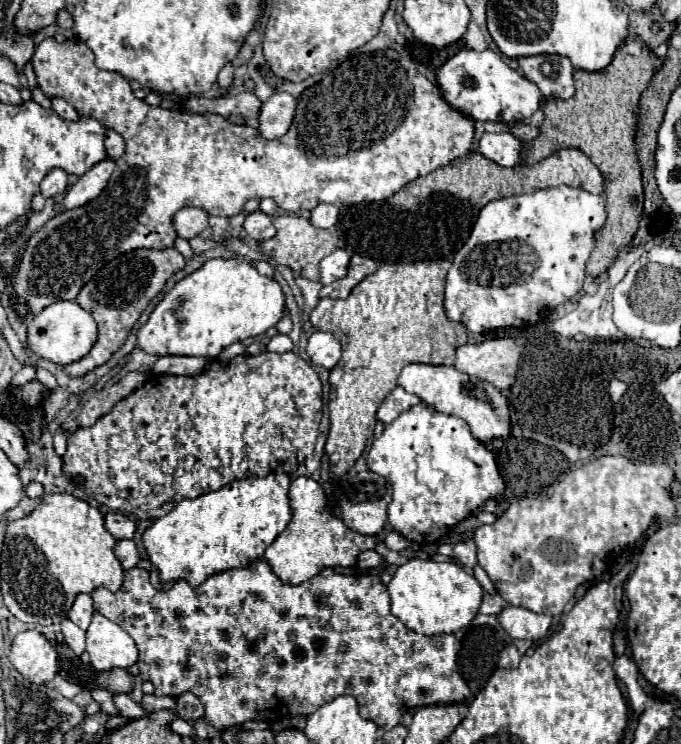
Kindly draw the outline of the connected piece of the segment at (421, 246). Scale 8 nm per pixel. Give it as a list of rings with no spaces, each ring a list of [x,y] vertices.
[[[562,149],[554,153],[552,157],[542,159],[540,163],[534,165],[516,165],[512,169],[500,167],[494,161],[486,159],[484,155],[472,151],[468,157],[452,161],[452,165],[440,167],[424,177],[418,177],[416,181],[404,185],[396,195],[388,197],[382,203],[362,203],[354,205],[342,211],[340,215],[340,227],[346,239],[346,245],[350,247],[352,253],[372,257],[378,263],[412,263],[412,261],[422,261],[422,259],[454,259],[456,251],[462,249],[466,239],[470,237],[470,231],[478,219],[480,209],[502,197],[510,195],[524,195],[532,193],[538,189],[548,189],[548,187],[558,187],[558,185],[568,185],[568,187],[578,187],[588,193],[600,195],[604,193],[604,177],[600,177],[598,167],[580,151],[580,149]]]

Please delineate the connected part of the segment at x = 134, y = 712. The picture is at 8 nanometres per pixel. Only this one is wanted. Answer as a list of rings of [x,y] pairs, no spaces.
[[[114,695],[114,703],[116,703],[120,715],[126,717],[126,719],[138,719],[138,717],[148,715],[148,711],[144,711],[138,703],[134,703],[130,699],[130,695]]]

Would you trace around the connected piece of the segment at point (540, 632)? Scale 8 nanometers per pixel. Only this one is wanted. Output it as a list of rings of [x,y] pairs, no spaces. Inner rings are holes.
[[[506,607],[498,615],[498,621],[512,639],[532,639],[532,641],[544,639],[552,625],[550,615],[538,615],[524,607]]]

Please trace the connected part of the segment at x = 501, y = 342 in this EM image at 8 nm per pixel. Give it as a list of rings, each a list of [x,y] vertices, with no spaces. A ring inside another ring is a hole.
[[[488,339],[456,349],[454,367],[462,373],[472,373],[482,381],[492,383],[498,391],[508,391],[516,381],[520,357],[522,345],[514,339]]]

